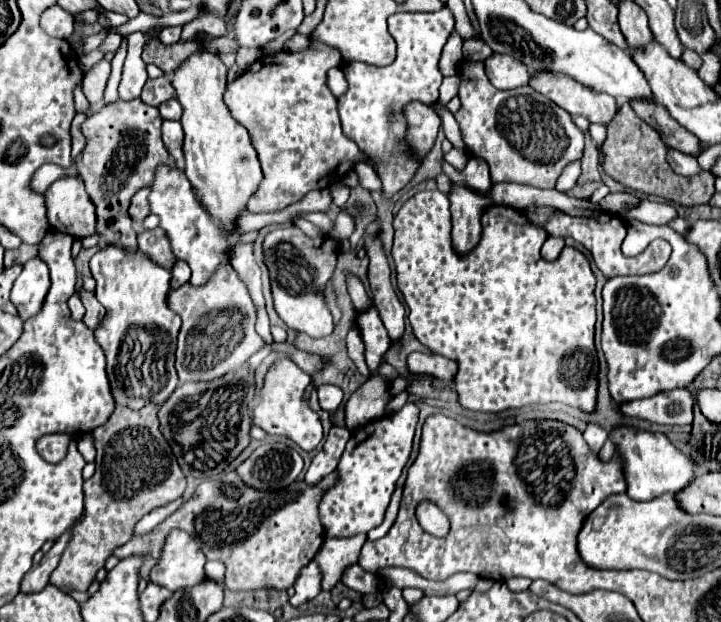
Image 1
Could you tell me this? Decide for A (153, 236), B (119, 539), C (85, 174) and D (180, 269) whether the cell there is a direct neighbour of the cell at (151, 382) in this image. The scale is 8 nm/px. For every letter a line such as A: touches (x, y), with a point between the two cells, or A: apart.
A: touches (152, 260)
B: touches (135, 409)
C: touches (119, 247)
D: touches (170, 278)

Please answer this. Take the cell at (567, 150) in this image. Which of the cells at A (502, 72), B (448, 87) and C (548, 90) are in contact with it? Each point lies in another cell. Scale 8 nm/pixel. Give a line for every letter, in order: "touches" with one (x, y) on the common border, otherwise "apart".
A: touches (490, 80)
B: touches (459, 83)
C: touches (553, 102)

